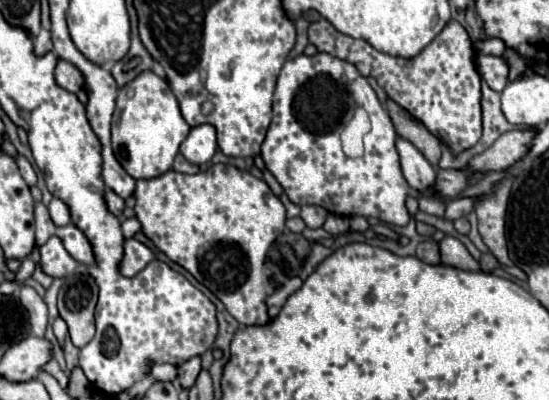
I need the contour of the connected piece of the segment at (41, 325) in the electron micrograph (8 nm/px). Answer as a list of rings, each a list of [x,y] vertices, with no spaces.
[[[25,284],[19,286],[19,302],[29,312],[29,322],[31,322],[33,334],[41,338],[47,328],[47,304],[31,286],[25,286]]]

